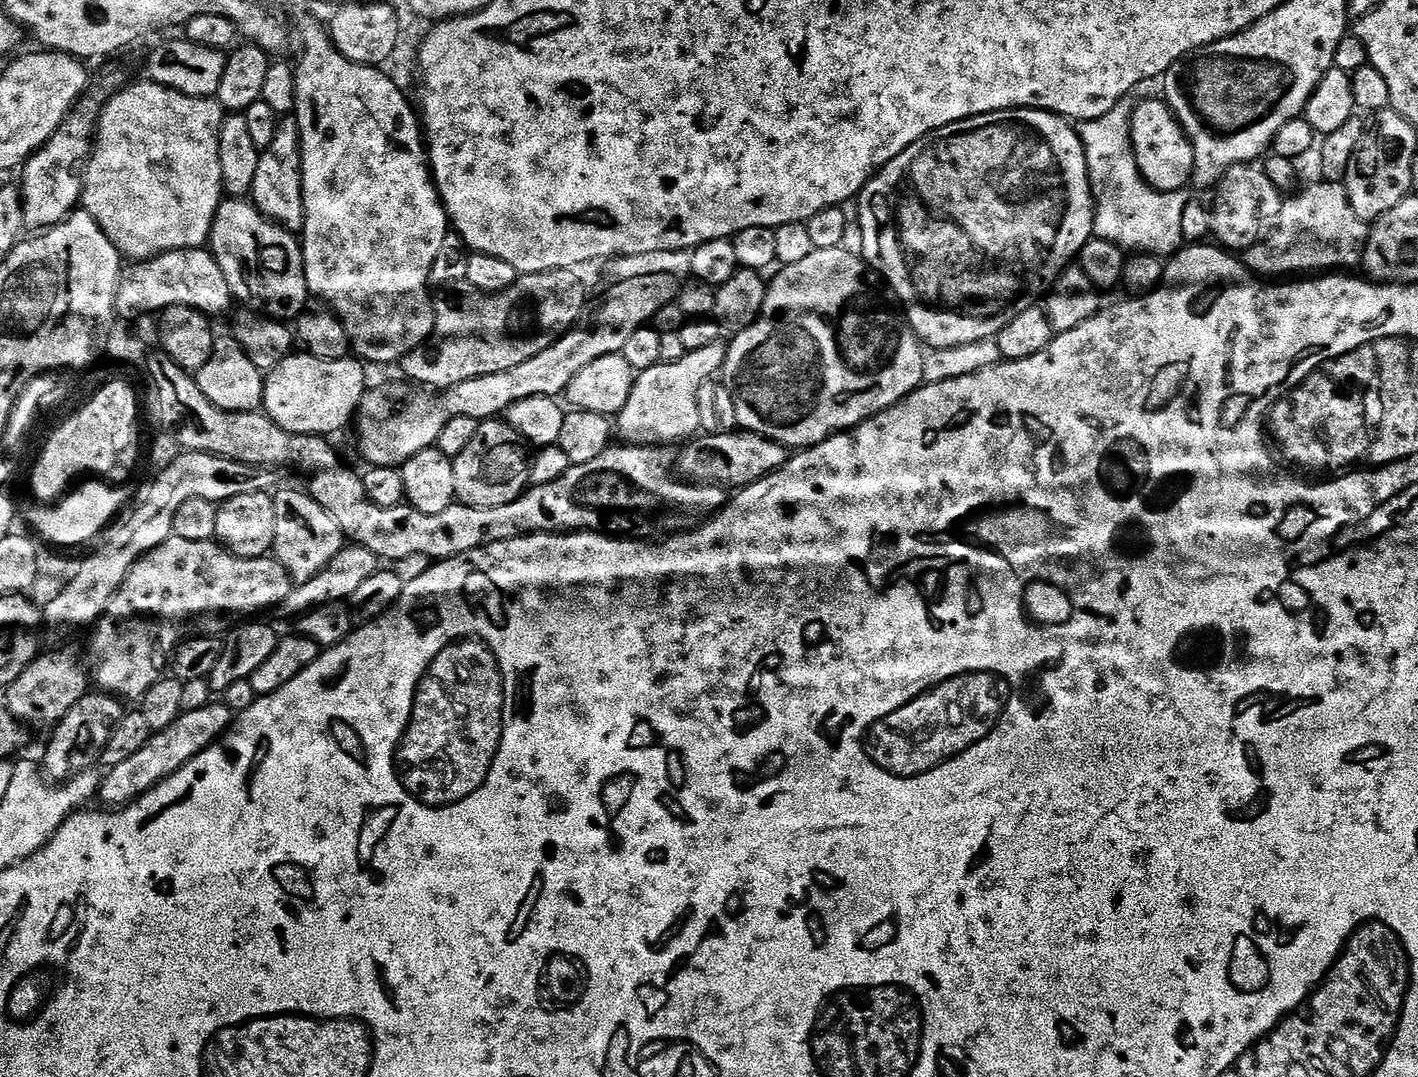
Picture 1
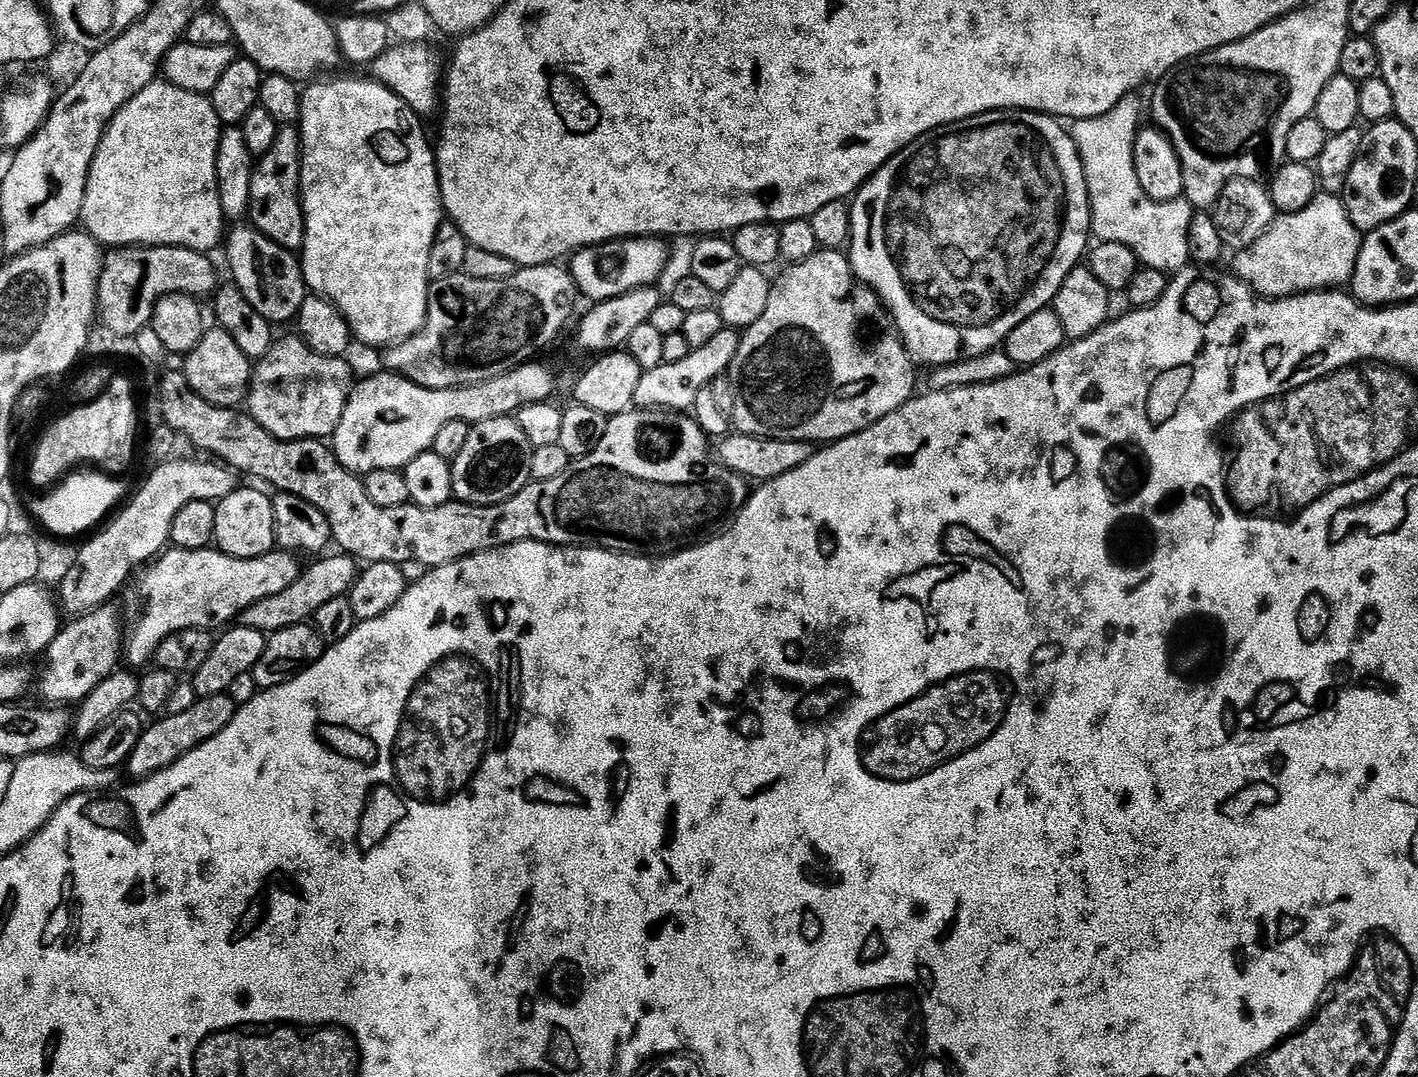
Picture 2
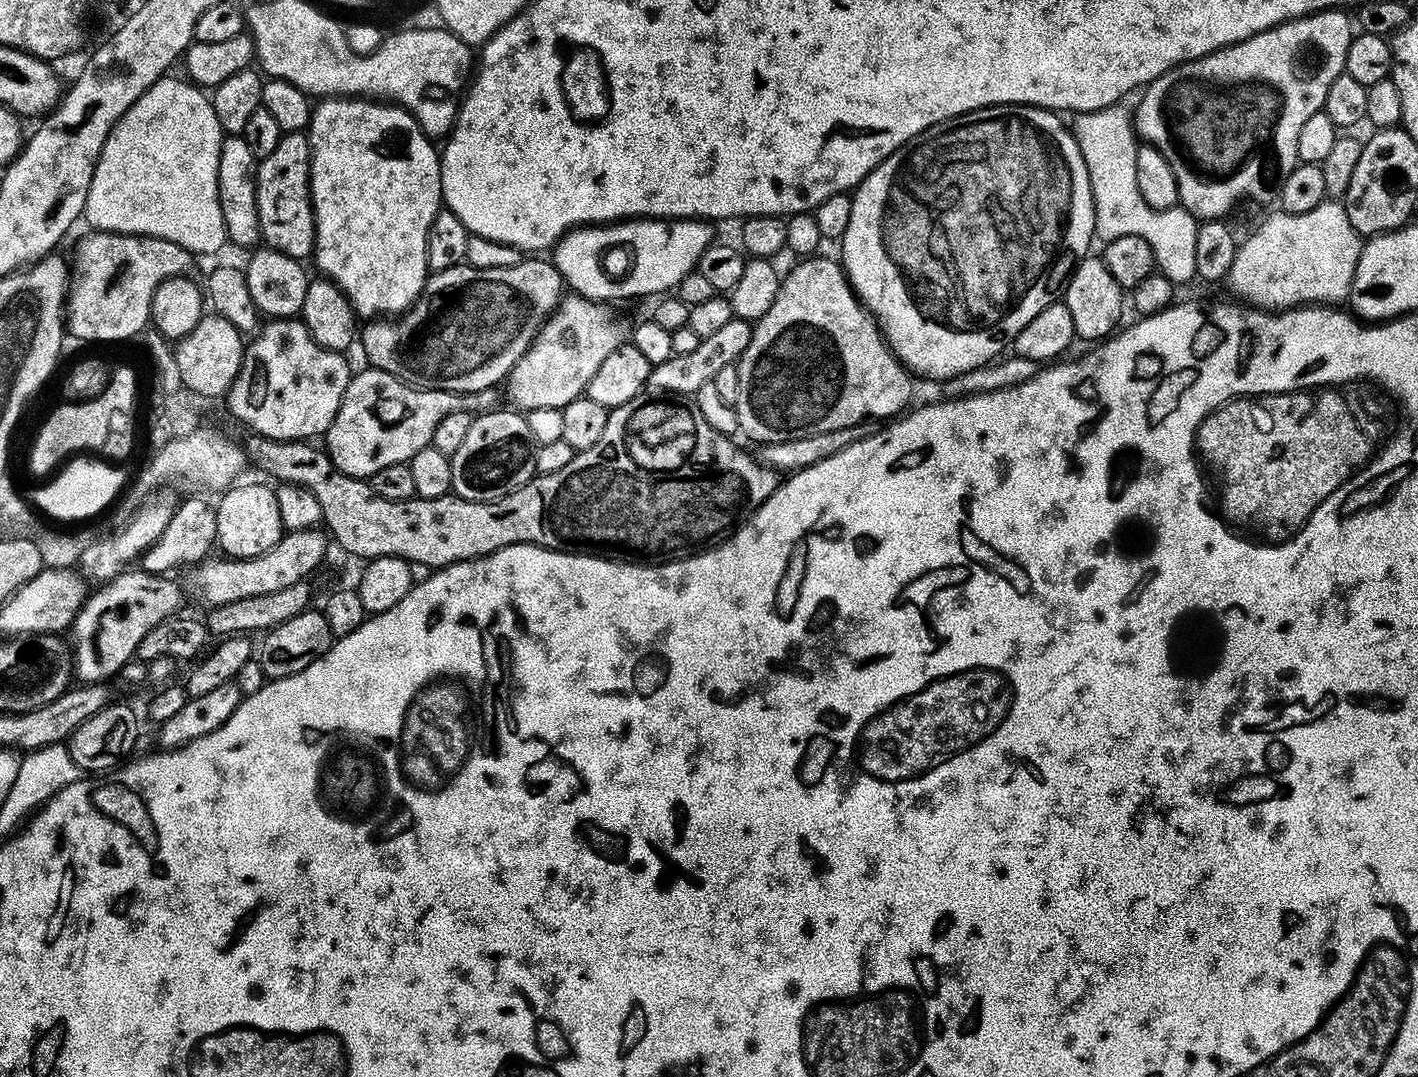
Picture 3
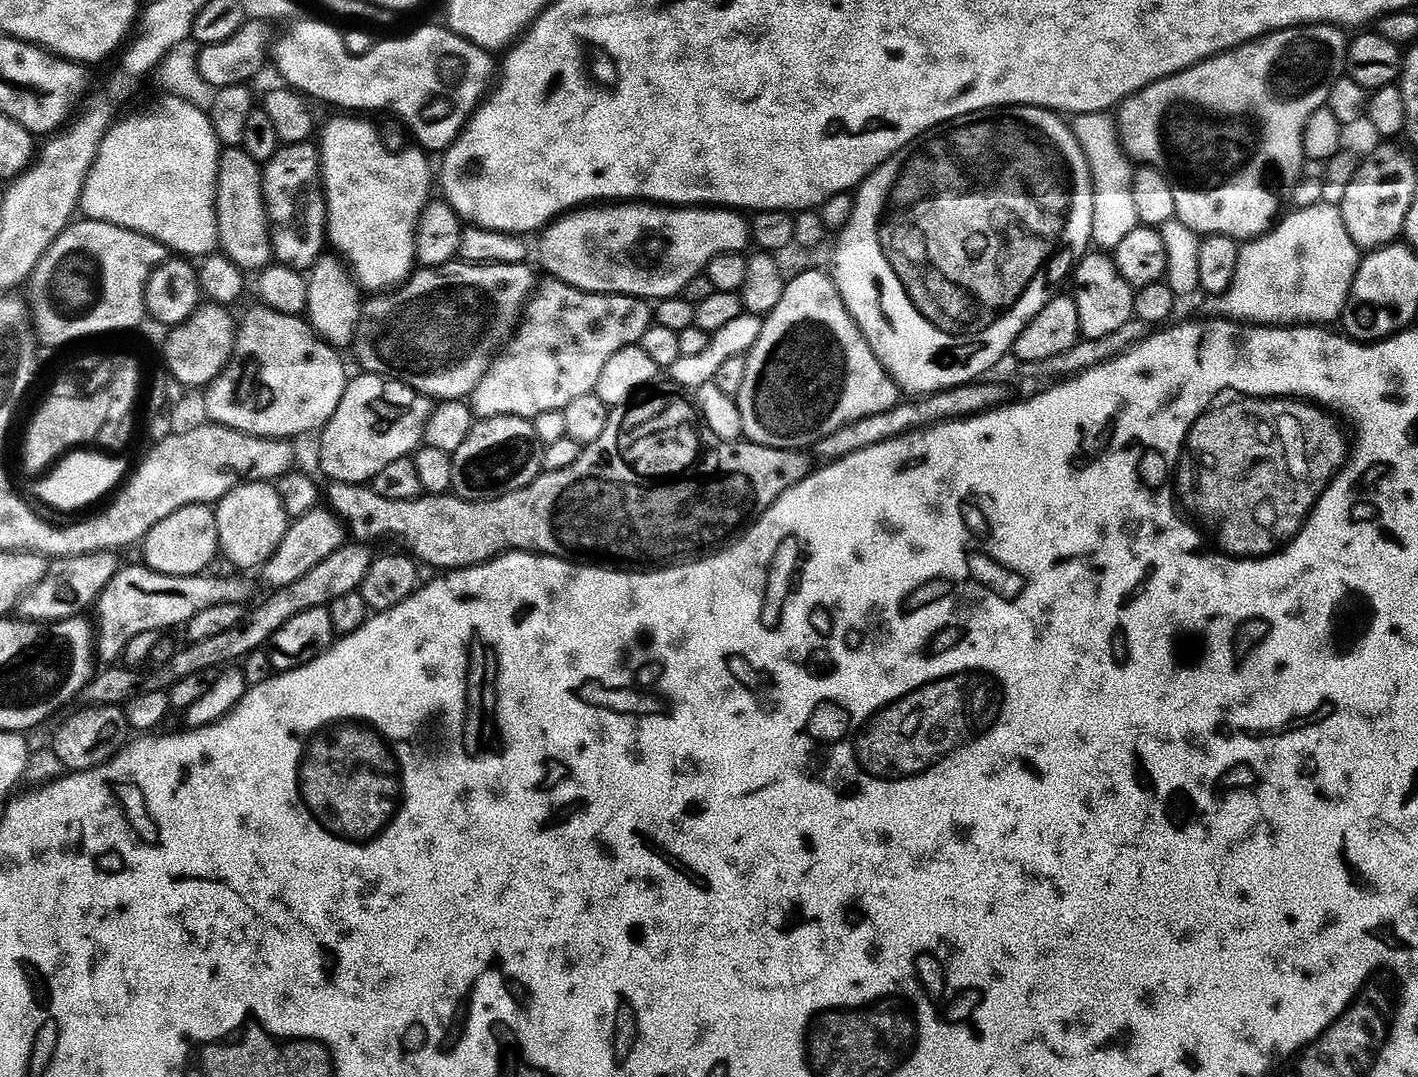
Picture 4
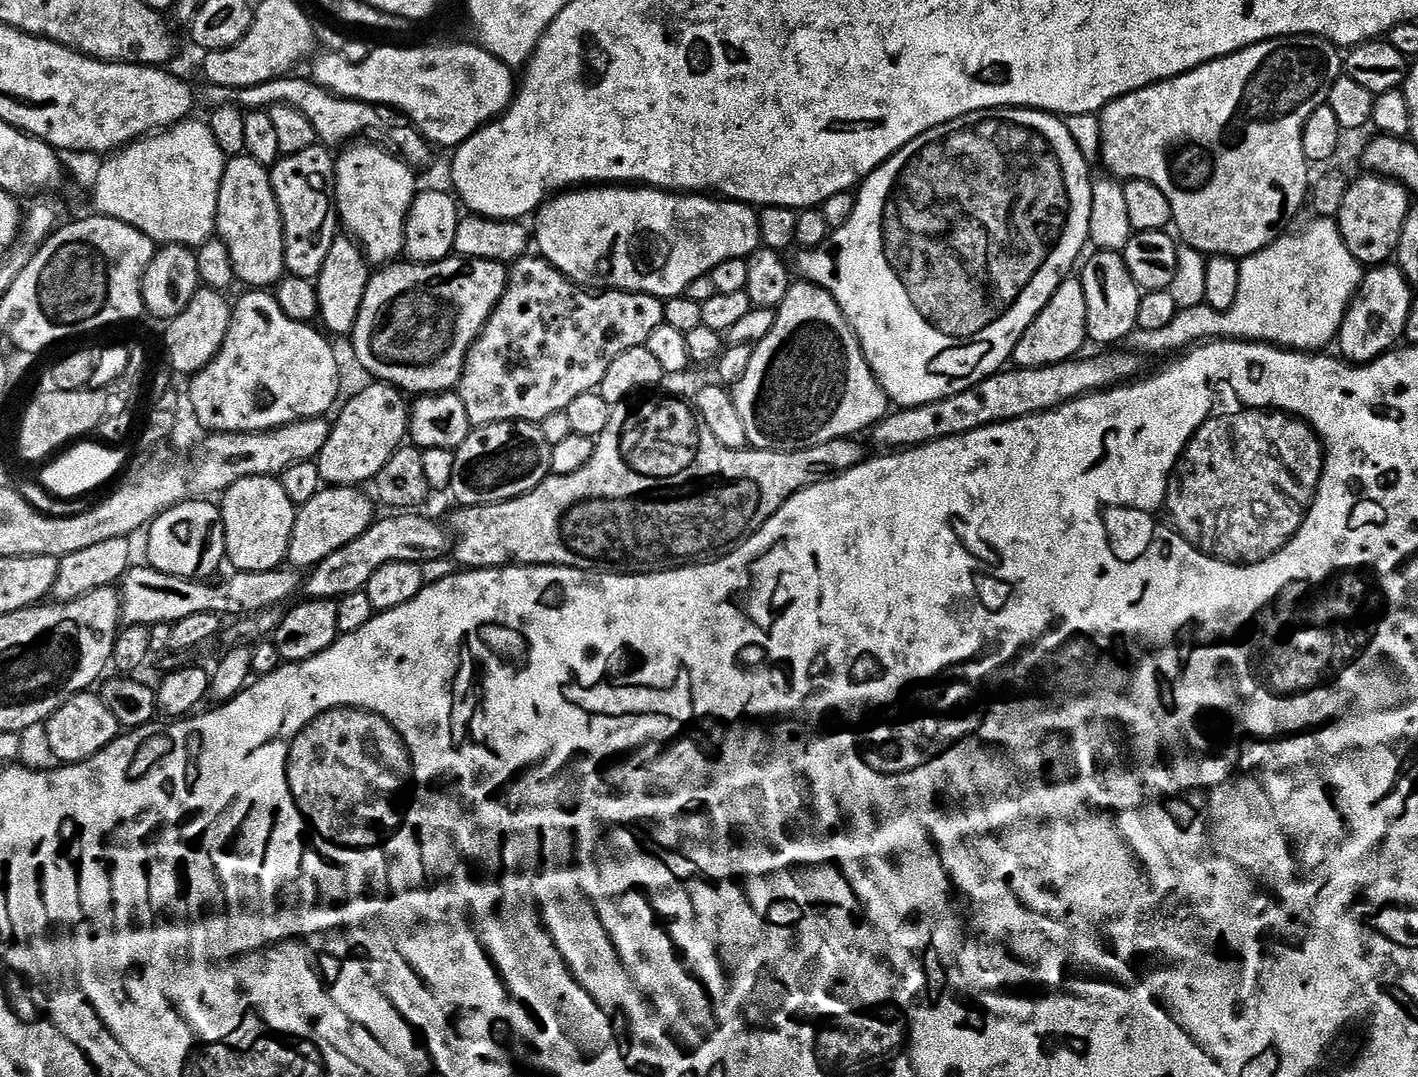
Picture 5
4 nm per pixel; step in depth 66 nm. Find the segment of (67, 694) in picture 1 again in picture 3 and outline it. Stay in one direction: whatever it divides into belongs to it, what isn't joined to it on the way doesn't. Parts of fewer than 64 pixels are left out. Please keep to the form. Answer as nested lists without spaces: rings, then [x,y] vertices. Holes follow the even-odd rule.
[[[126,570],[110,583],[101,585],[84,604],[70,630],[70,636],[73,636],[73,671],[77,681],[83,685],[109,683],[112,678],[117,679],[126,665],[133,663],[146,634],[162,622],[173,619],[183,609],[181,606],[186,594],[181,585],[179,587],[166,576],[155,576],[143,570],[132,571],[136,570]]]

